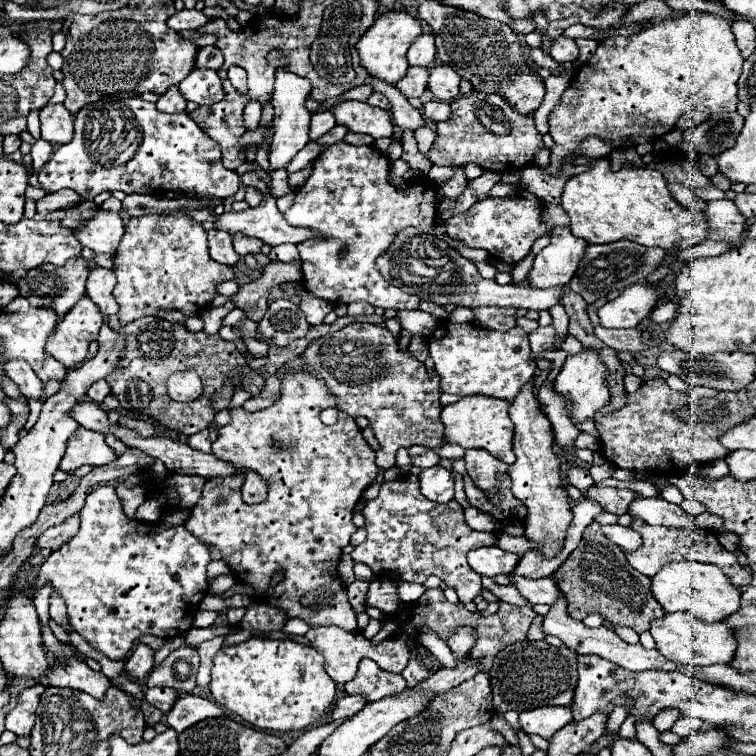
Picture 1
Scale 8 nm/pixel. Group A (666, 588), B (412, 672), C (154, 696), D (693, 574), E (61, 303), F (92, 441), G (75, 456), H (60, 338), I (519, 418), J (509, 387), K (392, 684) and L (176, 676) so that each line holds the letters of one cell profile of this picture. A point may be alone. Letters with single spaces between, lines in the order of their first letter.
A D
B
C
E
F G
H
I
J
K
L

